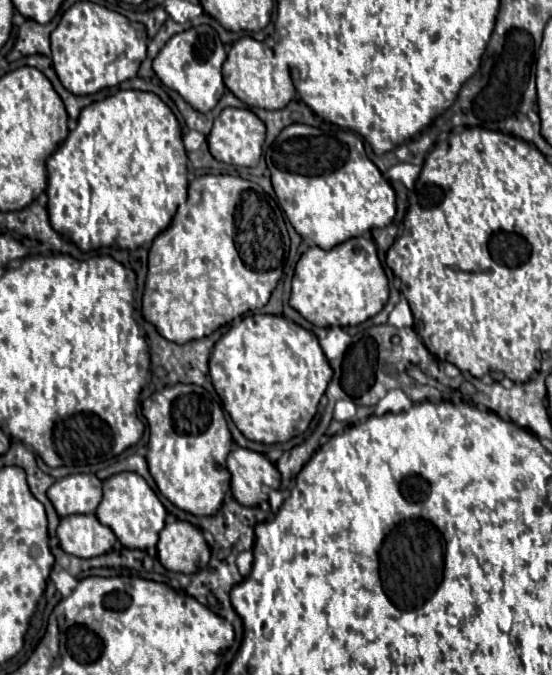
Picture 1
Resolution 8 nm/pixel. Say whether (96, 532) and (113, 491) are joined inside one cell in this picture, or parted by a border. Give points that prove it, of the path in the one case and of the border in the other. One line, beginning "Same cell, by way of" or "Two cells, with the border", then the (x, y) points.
Two cells, with the border (95, 514), (102, 525), (107, 525), (112, 529), (114, 535), (118, 538), (118, 545)

